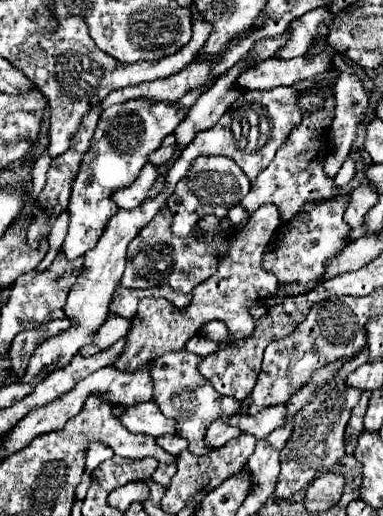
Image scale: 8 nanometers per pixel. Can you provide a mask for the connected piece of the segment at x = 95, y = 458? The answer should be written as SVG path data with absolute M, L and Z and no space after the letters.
M91 442L85 472L91 474L103 460L109 460L109 458L113 458L113 450L109 450L107 446L101 446L101 442Z

